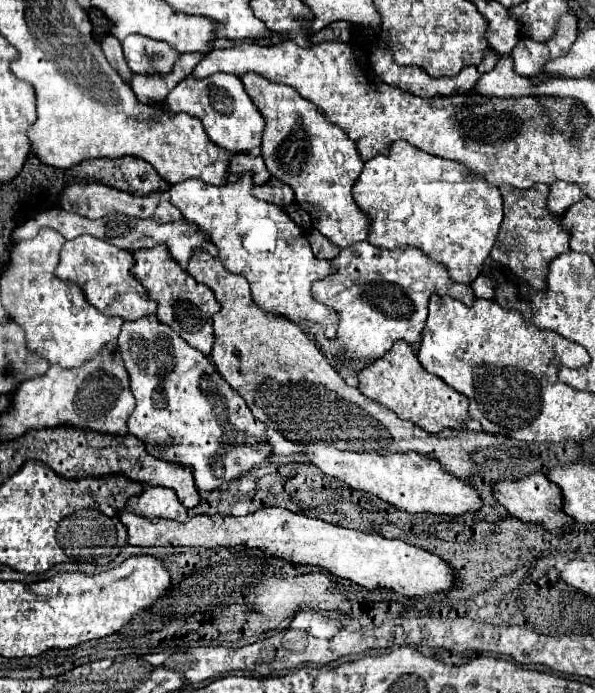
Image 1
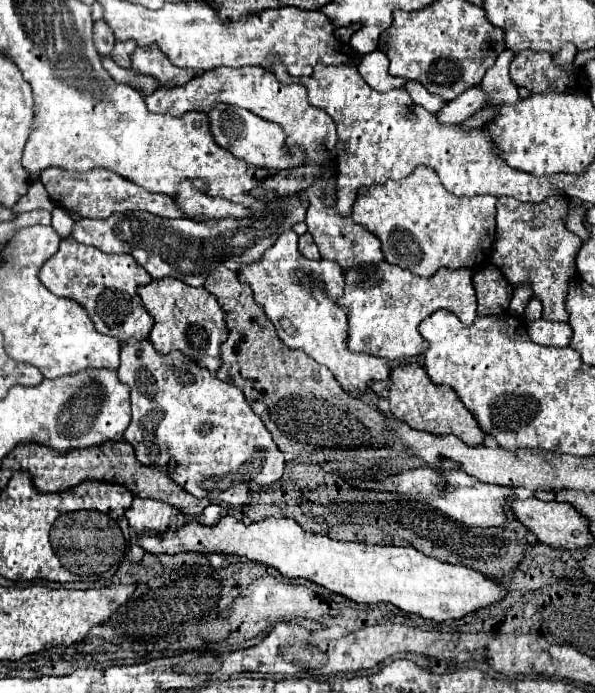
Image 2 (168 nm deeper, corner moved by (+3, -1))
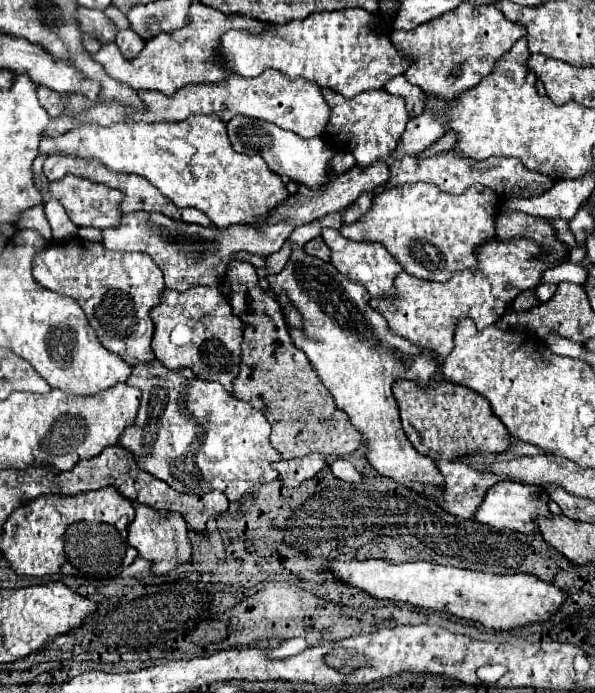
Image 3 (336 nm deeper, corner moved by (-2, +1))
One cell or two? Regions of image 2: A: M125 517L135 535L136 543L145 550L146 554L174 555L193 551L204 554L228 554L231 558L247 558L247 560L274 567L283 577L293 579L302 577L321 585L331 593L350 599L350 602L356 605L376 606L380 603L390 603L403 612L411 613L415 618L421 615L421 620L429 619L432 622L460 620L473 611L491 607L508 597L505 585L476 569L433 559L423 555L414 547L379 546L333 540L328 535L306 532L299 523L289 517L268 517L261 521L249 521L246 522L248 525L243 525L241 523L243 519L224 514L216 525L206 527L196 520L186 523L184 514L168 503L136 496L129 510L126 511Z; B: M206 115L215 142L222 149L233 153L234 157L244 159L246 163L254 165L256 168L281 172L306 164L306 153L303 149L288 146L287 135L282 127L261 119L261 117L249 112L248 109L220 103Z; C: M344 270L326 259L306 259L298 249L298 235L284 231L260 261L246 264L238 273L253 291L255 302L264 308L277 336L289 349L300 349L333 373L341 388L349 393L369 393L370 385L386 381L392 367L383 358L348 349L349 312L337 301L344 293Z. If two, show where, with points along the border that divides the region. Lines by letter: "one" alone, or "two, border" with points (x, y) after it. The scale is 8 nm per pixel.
A: two, border (186, 523), (159, 535), (144, 534), (135, 537)
B: one
C: one

